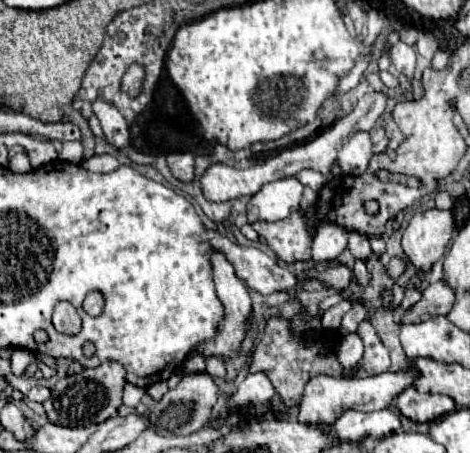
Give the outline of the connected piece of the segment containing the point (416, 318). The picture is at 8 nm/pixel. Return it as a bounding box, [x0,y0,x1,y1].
[400,280,454,324]

